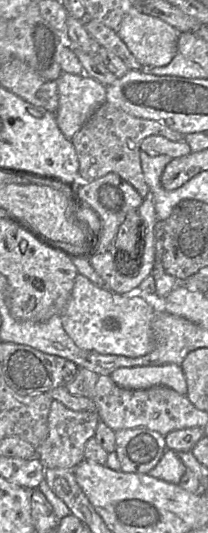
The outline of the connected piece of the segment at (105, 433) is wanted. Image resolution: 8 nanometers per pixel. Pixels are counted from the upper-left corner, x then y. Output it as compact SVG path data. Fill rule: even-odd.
M53 400L48 417L48 434L40 446L36 448L36 456L46 468L74 469L85 459L85 445L92 437L96 438L107 453L115 451L115 431L100 421L96 411L73 411L61 402Z

